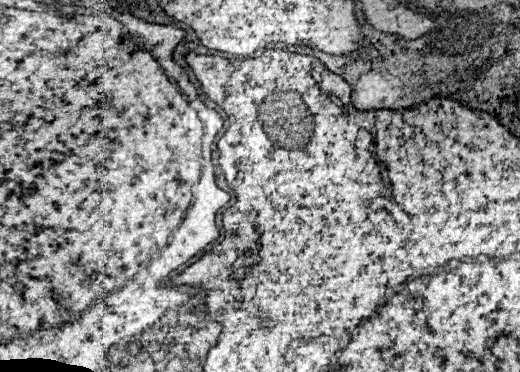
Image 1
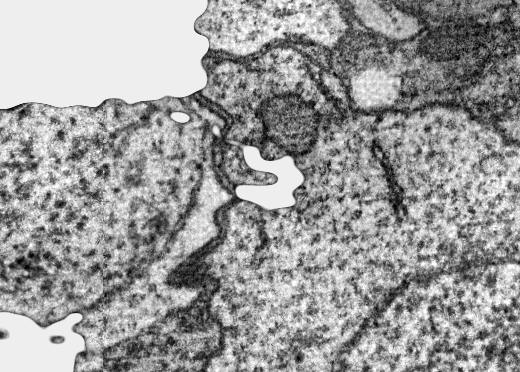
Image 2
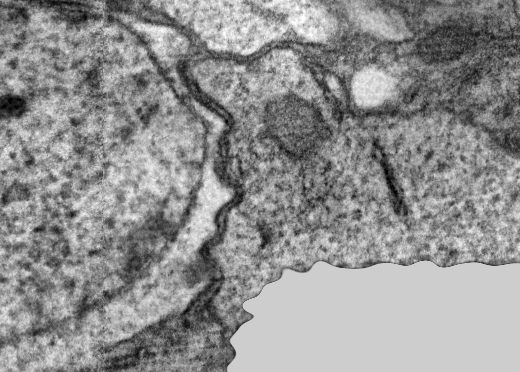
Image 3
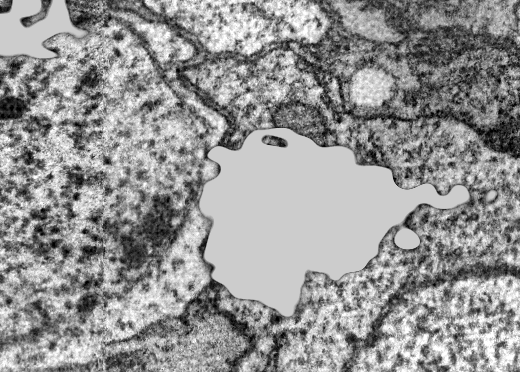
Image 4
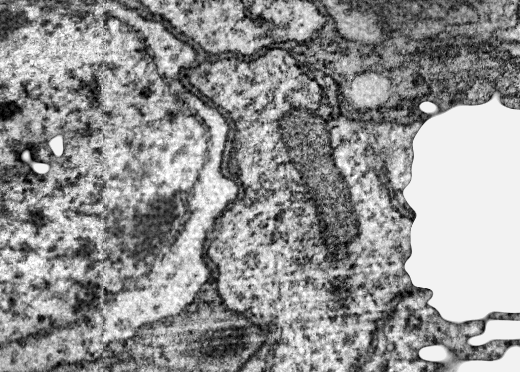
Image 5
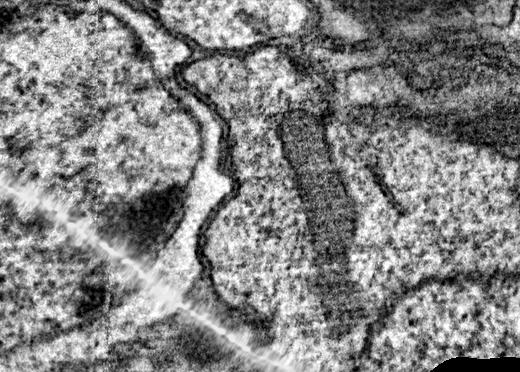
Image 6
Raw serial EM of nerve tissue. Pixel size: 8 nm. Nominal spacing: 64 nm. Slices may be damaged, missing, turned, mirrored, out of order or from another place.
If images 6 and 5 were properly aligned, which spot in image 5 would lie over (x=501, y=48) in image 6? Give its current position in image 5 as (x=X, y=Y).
(x=506, y=52)

